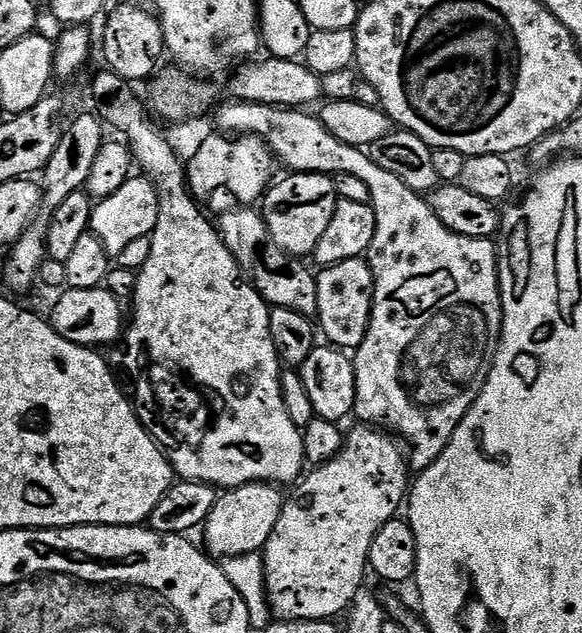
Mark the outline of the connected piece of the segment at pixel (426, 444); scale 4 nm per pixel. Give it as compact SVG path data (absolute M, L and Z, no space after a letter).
M252 103L232 104L223 106L221 110L219 110L220 108L216 110L216 113L218 112L217 121L225 128L222 130L233 131L229 129L241 129L237 131L245 135L260 137L269 146L274 158L280 164L282 161L289 168L286 170L293 173L327 173L330 175L346 173L347 175L359 175L359 179L363 179L363 183L367 183L369 204L373 206L375 219L377 220L375 223L375 239L371 239L371 247L367 254L367 260L373 272L373 306L371 307L371 323L367 327L367 335L363 339L361 346L351 357L355 377L353 413L358 422L368 423L374 427L384 427L386 430L396 434L407 446L407 460L414 470L420 471L431 467L431 463L435 463L435 459L439 459L439 455L443 455L451 435L455 435L459 423L467 415L469 408L475 403L479 391L485 386L489 367L493 363L493 356L497 354L497 346L501 340L501 284L497 274L498 246L492 240L459 235L455 231L443 227L443 223L439 223L435 211L431 211L428 200L422 194L416 193L411 187L407 187L407 183L403 183L403 179L391 175L391 171L383 171L383 167L379 167L379 163L375 163L372 156L365 149L356 149L347 143L339 143L339 139L335 139L335 135L331 135L331 131L327 131L323 127L320 116L313 114L312 117L309 111L298 111L293 107L274 107Z

